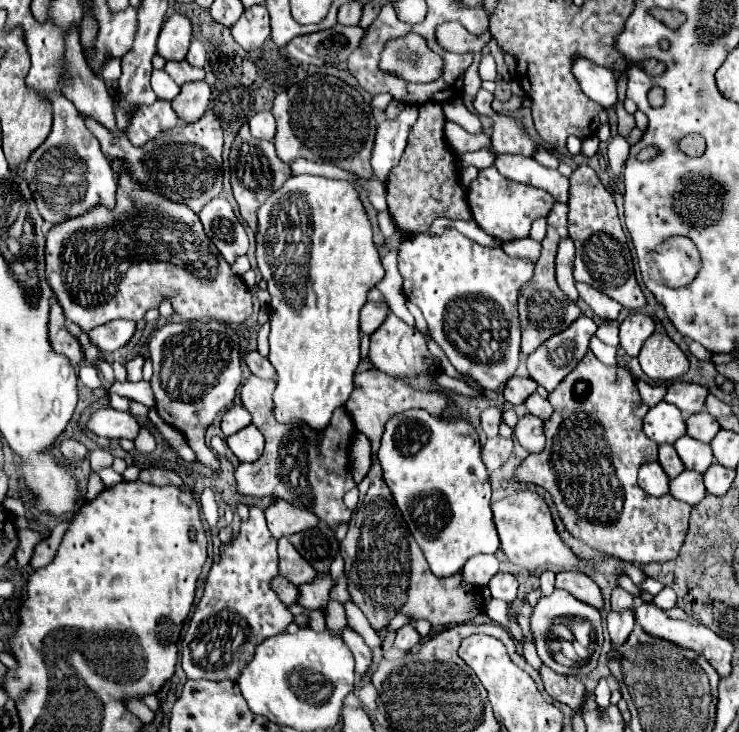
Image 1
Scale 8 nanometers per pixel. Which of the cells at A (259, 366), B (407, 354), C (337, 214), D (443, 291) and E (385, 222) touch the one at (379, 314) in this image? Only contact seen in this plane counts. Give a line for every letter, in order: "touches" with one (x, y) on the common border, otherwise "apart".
A: apart
B: touches (380, 324)
C: touches (358, 319)
D: apart
E: apart

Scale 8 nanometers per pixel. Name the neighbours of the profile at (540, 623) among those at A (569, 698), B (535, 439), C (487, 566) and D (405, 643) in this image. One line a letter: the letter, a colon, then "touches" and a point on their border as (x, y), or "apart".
A: touches (555, 671)
B: apart
C: apart
D: apart

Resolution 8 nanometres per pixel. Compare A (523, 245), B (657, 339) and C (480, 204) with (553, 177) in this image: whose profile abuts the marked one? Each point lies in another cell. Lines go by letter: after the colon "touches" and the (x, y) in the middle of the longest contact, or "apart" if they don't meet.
A: apart
B: apart
C: touches (525, 183)

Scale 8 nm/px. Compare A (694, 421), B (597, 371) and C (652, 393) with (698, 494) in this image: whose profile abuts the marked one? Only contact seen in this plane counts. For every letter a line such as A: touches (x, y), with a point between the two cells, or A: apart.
A: apart
B: touches (679, 499)
C: apart

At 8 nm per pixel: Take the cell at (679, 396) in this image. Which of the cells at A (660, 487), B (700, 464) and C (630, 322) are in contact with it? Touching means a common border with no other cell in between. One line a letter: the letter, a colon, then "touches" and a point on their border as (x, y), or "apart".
A: apart
B: apart
C: apart

